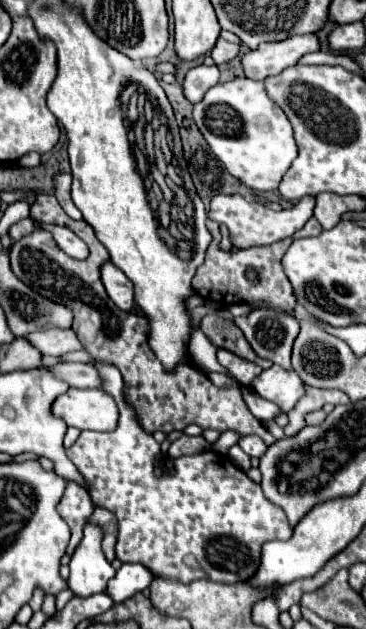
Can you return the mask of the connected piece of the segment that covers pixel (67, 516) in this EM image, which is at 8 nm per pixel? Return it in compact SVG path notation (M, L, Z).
M68 480L66 492L64 492L62 500L58 502L58 512L72 530L72 538L70 538L70 544L66 550L68 554L72 554L82 540L82 530L86 526L88 516L94 512L94 504L90 500L88 490L84 486Z

